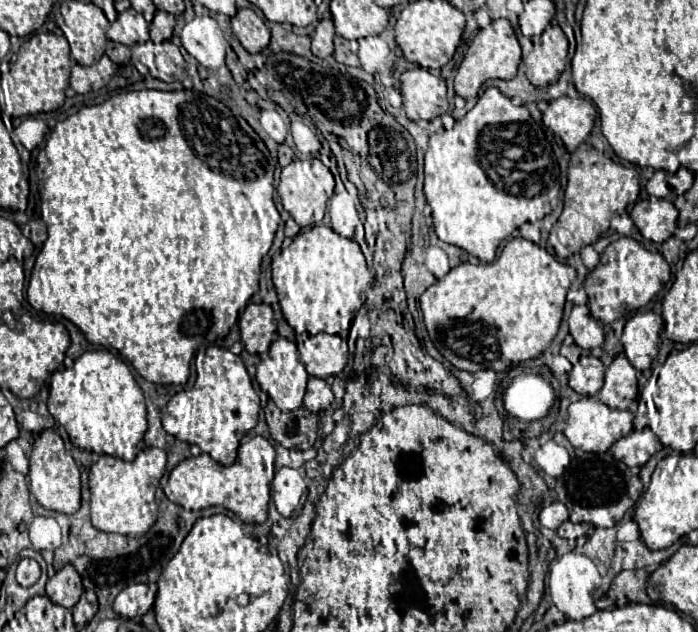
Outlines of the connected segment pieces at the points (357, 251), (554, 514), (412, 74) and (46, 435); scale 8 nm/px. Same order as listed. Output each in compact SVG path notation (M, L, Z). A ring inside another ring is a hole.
M329 226L299 232L293 242L273 258L273 284L285 320L297 334L347 332L355 312L363 306L363 292L373 281L365 256L355 240L343 238Z
M561 502L547 504L539 514L539 522L551 530L557 530L559 524L563 524L565 520L569 520L569 512L567 512L565 504L561 504Z
M423 68L401 74L401 96L409 120L431 120L449 110L445 80Z
M43 430L31 450L29 456L29 490L37 498L37 502L55 512L73 514L81 506L81 479L80 470L72 455L66 450L61 436L55 430Z

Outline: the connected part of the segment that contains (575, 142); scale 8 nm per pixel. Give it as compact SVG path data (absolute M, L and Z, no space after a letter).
M561 96L549 102L549 108L542 114L542 124L561 138L569 152L585 142L595 124L597 110L589 98Z

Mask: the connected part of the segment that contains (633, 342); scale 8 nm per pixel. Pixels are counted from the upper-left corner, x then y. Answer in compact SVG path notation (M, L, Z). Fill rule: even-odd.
M651 310L635 314L625 324L621 344L625 348L625 356L639 372L647 370L659 352L661 324L663 318Z

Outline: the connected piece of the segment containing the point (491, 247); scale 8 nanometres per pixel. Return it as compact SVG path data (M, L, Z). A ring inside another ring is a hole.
M491 86L483 92L475 108L467 112L459 122L455 122L451 130L433 134L425 152L425 198L433 208L433 228L439 240L463 248L465 252L477 256L481 262L491 262L497 256L501 240L505 240L521 224L541 220L551 212L547 192L553 186L553 168L549 168L549 164L533 172L507 170L499 164L503 146L507 146L507 142L519 134L543 134L543 128L531 118L525 106L515 106L505 94L499 92L499 88ZM509 126L513 134L507 134Z

